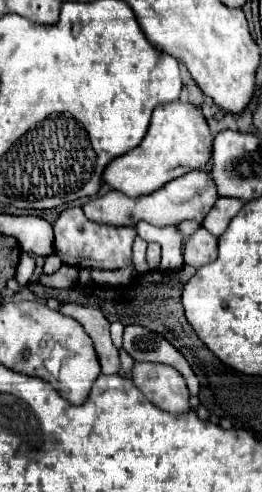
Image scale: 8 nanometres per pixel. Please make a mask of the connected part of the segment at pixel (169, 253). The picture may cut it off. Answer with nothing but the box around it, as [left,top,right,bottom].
[137,221,183,271]

